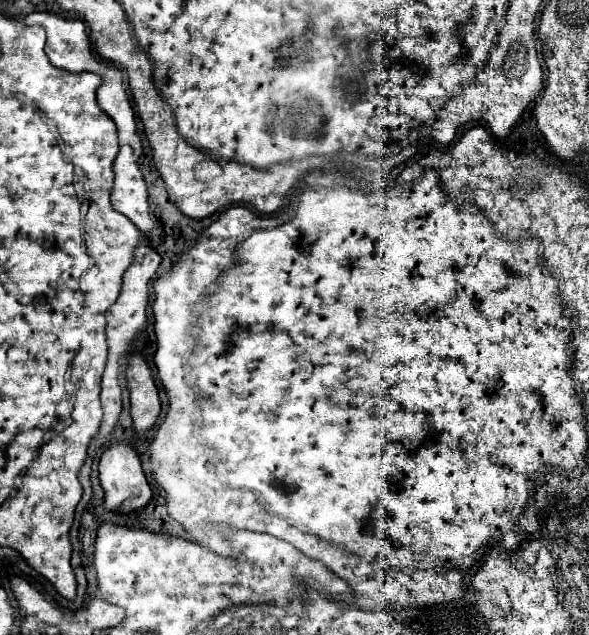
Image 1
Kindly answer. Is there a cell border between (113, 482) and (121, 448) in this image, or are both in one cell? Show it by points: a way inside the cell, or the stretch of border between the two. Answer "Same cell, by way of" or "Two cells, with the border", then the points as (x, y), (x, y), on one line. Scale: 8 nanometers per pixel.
Same cell, by way of (117, 465)

